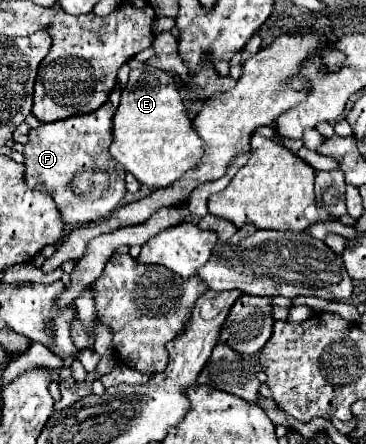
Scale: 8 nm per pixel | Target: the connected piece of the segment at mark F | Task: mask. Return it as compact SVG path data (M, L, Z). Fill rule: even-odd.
M116 87L100 111L78 115L76 119L62 119L60 123L42 123L38 129L30 129L28 133L30 139L24 145L26 179L30 185L44 185L44 189L50 191L64 223L68 225L84 225L106 217L126 195L126 171L124 167L120 169L110 155L112 117L118 103L120 89Z

